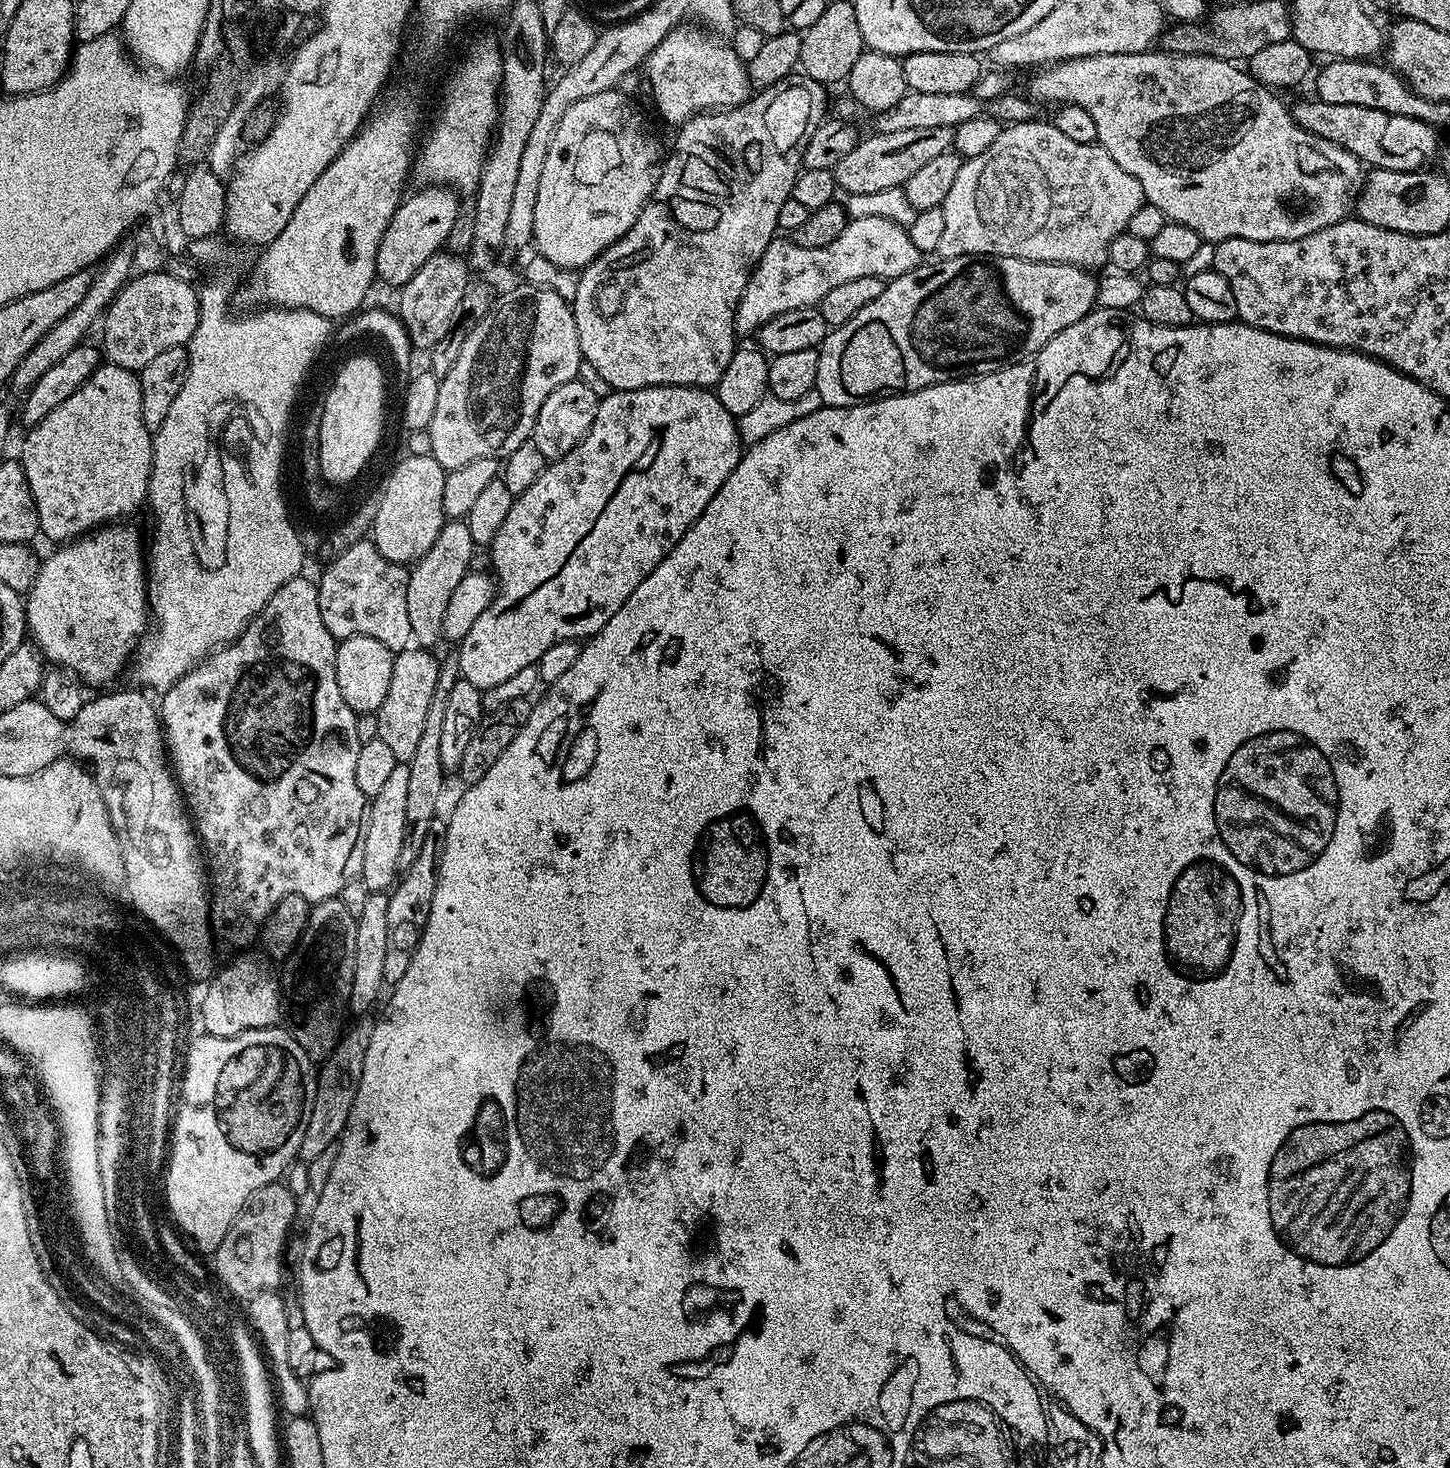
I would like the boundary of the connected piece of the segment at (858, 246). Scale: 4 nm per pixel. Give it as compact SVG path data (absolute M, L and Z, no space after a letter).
M858 217L849 219L848 225L842 230L842 234L838 234L838 238L834 238L834 242L830 242L830 246L818 246L817 248L803 248L793 242L791 238L773 238L770 246L766 246L766 254L762 254L762 258L756 264L755 270L750 274L750 278L746 282L746 290L742 294L742 298L736 307L736 334L737 337L744 338L751 334L759 333L760 328L766 322L770 322L770 318L774 318L778 314L786 314L786 310L798 310L799 308L807 308L809 306L819 305L822 298L826 298L826 294L830 294L830 290L834 290L834 286L842 286L845 282L852 281L853 278L878 278L882 281L893 280L902 274L906 274L910 270L914 270L922 263L922 254L918 250L918 246L914 246L914 242L910 242L910 234L907 227L895 224L894 221L887 220L882 217Z

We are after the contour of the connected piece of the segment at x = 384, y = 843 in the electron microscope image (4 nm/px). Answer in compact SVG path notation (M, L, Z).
M398 762L388 775L379 794L370 797L366 823L364 826L364 849L362 850L362 870L359 879L366 882L369 892L382 892L397 883L401 871L400 857L406 833L406 798L409 790L407 763Z

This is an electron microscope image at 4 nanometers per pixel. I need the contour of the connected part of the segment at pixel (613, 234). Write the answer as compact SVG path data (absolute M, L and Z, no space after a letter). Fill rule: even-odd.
M613 90L574 102L574 106L566 110L562 122L558 122L558 130L554 130L542 179L538 182L538 202L534 202L532 231L535 251L550 258L554 266L583 270L594 258L598 258L598 254L602 254L602 250L618 242L618 238L622 238L622 234L634 226L638 214L654 194L661 167L660 140L644 121L643 114L632 105L630 97L623 96L620 90Z

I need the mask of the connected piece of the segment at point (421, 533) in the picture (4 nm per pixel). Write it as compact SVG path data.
M408 454L404 458L405 460L389 474L388 481L384 484L384 493L379 493L380 509L371 528L370 539L387 560L408 566L424 557L426 550L434 546L434 538L438 538L442 526L446 523L442 510L442 486L446 469L431 455L411 456Z

